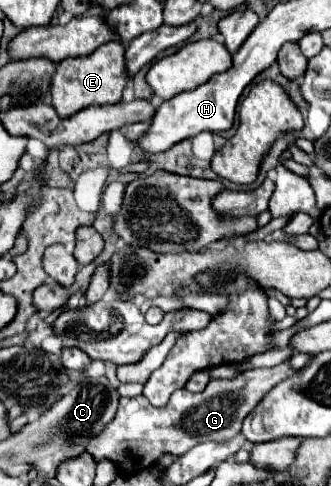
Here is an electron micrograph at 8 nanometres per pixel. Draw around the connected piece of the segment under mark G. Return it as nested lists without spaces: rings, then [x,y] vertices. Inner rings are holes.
[[[287,359],[269,369],[243,371],[233,379],[211,379],[201,393],[189,393],[185,389],[175,391],[167,407],[161,409],[151,407],[145,395],[121,397],[115,419],[107,423],[107,427],[103,427],[103,431],[95,435],[91,443],[87,443],[87,451],[95,457],[95,461],[111,459],[119,469],[123,469],[119,463],[127,453],[149,457],[155,463],[163,453],[173,453],[179,457],[197,443],[227,443],[227,439],[233,439],[241,431],[241,421],[257,407],[263,395],[293,373],[295,369],[291,367],[291,359]]]

